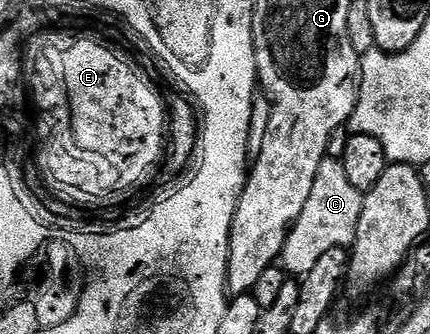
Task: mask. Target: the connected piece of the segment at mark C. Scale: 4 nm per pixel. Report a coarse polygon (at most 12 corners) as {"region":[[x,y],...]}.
{"region":[[339,157],[324,158],[288,231],[289,275],[351,247],[364,197]]}

